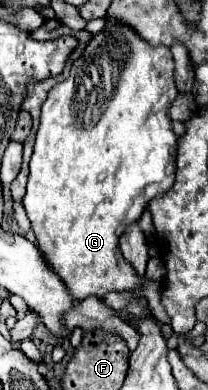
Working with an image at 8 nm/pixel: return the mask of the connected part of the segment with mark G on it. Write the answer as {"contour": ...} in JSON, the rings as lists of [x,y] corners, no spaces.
{"contour":[[[106,24],[106,34],[96,34],[80,60],[74,62],[68,80],[56,84],[40,116],[30,176],[24,196],[26,214],[42,258],[64,280],[70,298],[80,302],[88,296],[104,298],[110,290],[128,290],[142,285],[153,316],[170,325],[161,305],[160,284],[136,276],[120,254],[118,238],[130,222],[136,222],[144,206],[174,184],[176,136],[170,126],[168,108],[178,90],[174,84],[174,58],[166,46],[150,46],[134,30],[122,24]]]}

